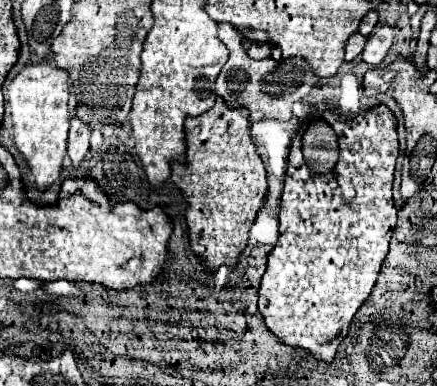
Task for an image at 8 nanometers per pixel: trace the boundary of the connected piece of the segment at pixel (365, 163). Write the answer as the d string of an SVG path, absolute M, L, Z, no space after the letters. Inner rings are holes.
M377 105L373 109L365 109L361 111L355 119L345 119L341 117L335 109L325 109L325 121L331 123L331 127L335 129L337 137L339 137L339 161L335 165L333 171L325 173L325 175L319 175L315 171L311 171L303 159L303 153L301 153L301 137L295 137L293 139L293 145L291 145L291 151L289 151L289 165L287 165L287 173L285 173L285 187L283 187L283 195L281 195L281 211L279 211L279 241L277 245L273 247L273 251L269 253L267 257L267 271L263 275L263 281L261 281L261 289L259 289L259 311L261 315L265 317L265 323L267 327L287 345L293 345L293 347L303 347L307 351L311 351L317 359L321 361L333 361L335 353L337 353L337 347L341 345L343 337L347 335L347 329L349 329L349 323L353 319L353 315L357 313L357 309L363 305L363 301L369 297L375 281L377 281L377 275L379 275L379 267L389 251L389 239L391 239L391 233L395 229L395 223L397 223L397 209L395 209L395 203L393 203L393 171L395 171L395 159L397 159L397 121L395 121L395 115L389 107L385 105ZM331 181L335 181L337 185L331 187Z

